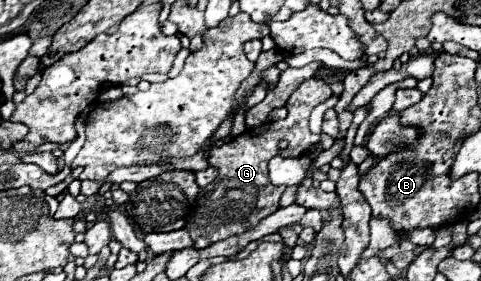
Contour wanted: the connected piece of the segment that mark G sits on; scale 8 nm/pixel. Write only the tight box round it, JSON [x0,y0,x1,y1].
[185,78,331,248]

